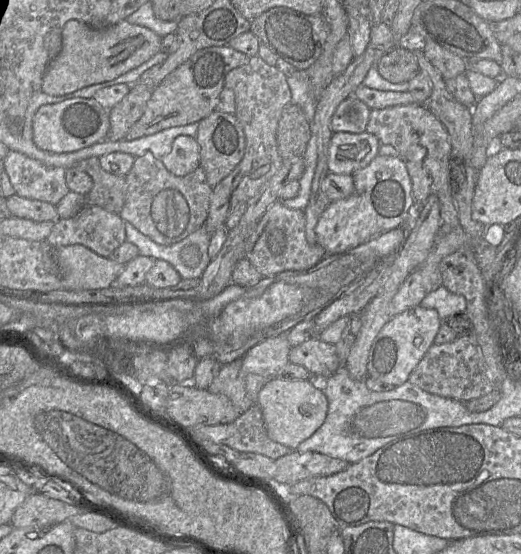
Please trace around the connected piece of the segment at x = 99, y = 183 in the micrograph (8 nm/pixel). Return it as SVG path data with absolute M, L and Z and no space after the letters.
M90 157L76 164L93 180L93 188L86 195L87 203L99 206L108 212L121 212L127 193L127 183L123 176L115 176L105 171L98 157Z

